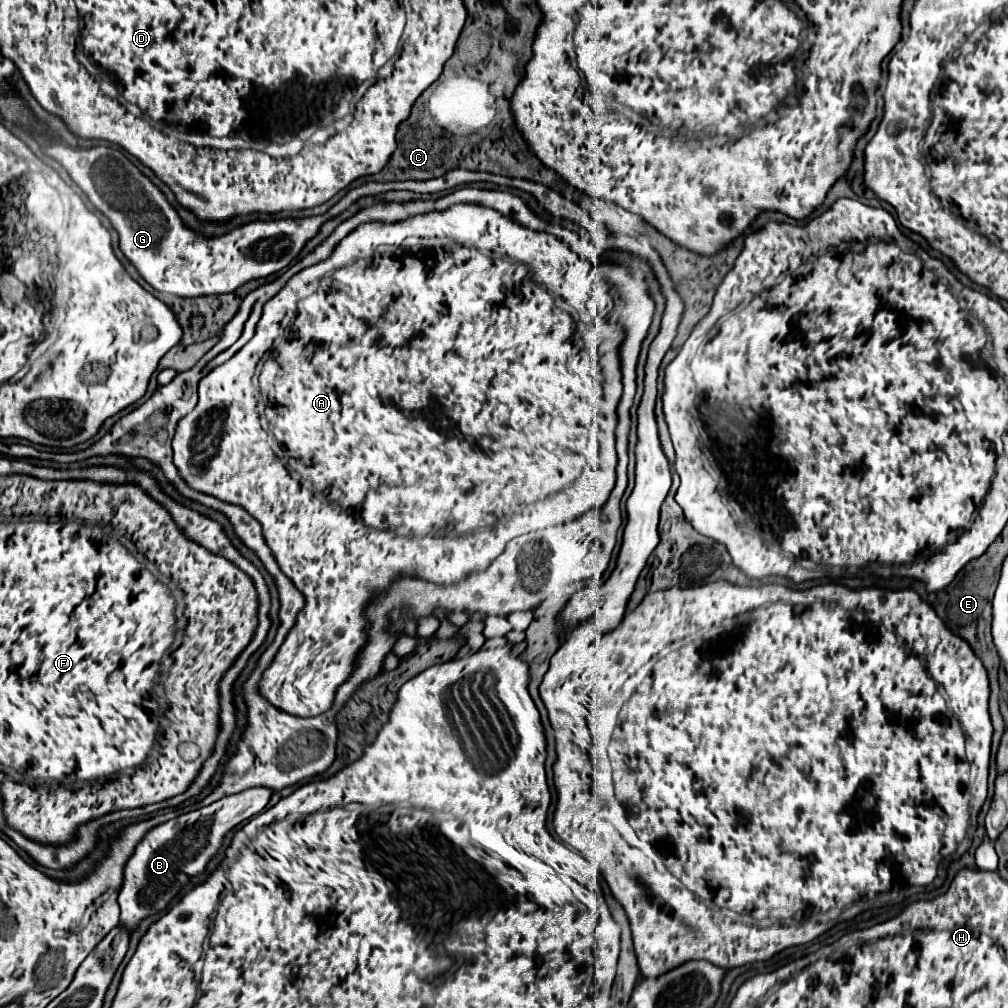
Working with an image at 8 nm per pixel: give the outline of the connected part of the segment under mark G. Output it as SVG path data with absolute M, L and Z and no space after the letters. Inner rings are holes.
M47 136L37 138L43 146L45 154L55 158L63 164L71 176L71 180L89 196L93 206L105 214L113 228L119 232L119 242L123 254L131 260L131 264L139 270L139 274L159 292L171 292L181 298L193 296L207 296L207 294L227 294L237 290L249 280L267 278L283 268L287 268L305 244L319 234L321 226L345 212L353 202L365 196L377 196L389 190L411 190L417 194L435 194L441 190L449 190L461 184L471 182L493 182L503 188L519 188L537 198L537 202L553 216L572 222L585 221L582 209L574 202L564 198L561 194L549 190L547 186L539 186L533 182L519 182L517 178L499 178L493 174L479 174L469 170L451 170L443 178L433 178L427 182L367 182L337 202L327 214L313 216L313 218L285 218L285 220L271 220L271 222L251 222L239 228L233 228L229 234L221 238L203 238L193 230L185 228L179 214L171 208L165 200L163 192L143 176L137 166L133 166L125 154L119 150L111 150L105 146L97 148L71 148L61 140L49 140Z

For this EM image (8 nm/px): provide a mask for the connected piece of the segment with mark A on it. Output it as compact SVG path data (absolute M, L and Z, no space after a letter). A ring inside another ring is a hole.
M457 204L457 206L451 206L451 208L447 208L447 212L437 212L437 214L423 214L423 216L415 216L415 218L413 218L413 220L407 220L407 222L401 222L401 224L375 224L375 222L369 222L369 224L363 224L363 226L359 226L359 228L357 228L357 230L353 230L353 232L351 232L351 234L349 234L349 236L347 236L347 238L345 238L345 240L343 240L343 242L341 242L341 244L339 244L339 246L337 246L337 248L335 248L335 254L331 254L331 258L329 258L329 260L327 260L327 262L321 262L321 264L319 264L319 266L311 266L311 268L305 268L305 270L303 270L303 272L299 272L299 274L295 274L295 276L293 276L293 278L291 278L291 280L289 280L289 282L287 282L287 286L285 286L285 288L283 288L283 290L281 290L281 292L279 292L279 294L277 294L277 296L275 296L275 298L271 298L271 300L269 300L269 302L267 302L267 304L265 304L265 305L264 305L264 307L263 307L263 313L262 313L262 316L261 316L261 318L260 318L260 320L259 320L259 322L258 322L258 323L257 323L257 326L256 326L256 330L255 330L255 336L253 336L253 338L251 338L251 340L249 340L249 342L247 342L247 344L245 344L245 346L243 346L243 348L241 348L241 350L239 350L239 352L237 352L237 354L235 354L235 356L233 356L233 358L231 358L231 360L229 360L229 362L225 362L225 364L223 364L223 366L217 366L217 368L215 368L215 370L213 370L213 372L209 372L209 374L207 374L207 376L205 376L205 378L203 378L203 380L201 380L201 382L199 382L199 404L197 404L197 406L195 406L195 410L193 410L193 412L191 412L191 414L187 414L187 416L185 416L185 418L183 418L183 420L181 420L181 422L179 422L179 426L177 426L177 434L175 434L175 438L173 438L173 464L175 464L175 468L177 468L177 472L179 472L179 476L181 476L181 478L183 478L183 480L185 480L185 482L187 482L187 486L191 486L191 488L193 488L193 490L197 490L197 492L203 492L203 494L209 494L209 496L213 496L213 498L217 498L217 500L221 500L221 502L229 502L229 504L235 504L235 506L241 506L241 508L243 508L243 510L245 510L245 512L247 512L247 514L251 514L251 516L253 516L253 520L255 520L255 522L259 522L259 530L261 530L261 534L262 534L262 528L263 528L263 546L265 546L265 550L263 550L263 552L261 552L261 558L259 558L259 560L261 560L261 562L263 562L263 566L265 566L265 570L267 570L267 572L269 572L269 574L271 574L271 576L273 576L273 580L275 580L275 586L277 586L277 592L279 592L279 604L281 604L281 608L279 608L279 620L281 620L281 624L279 624L279 628L277 628L277 634L275 634L275 638L285 638L285 636L287 636L287 638L285 638L285 642L283 642L283 644L281 644L281 648L279 648L279 650L277 650L277 654L271 654L271 650L267 650L267 654L261 654L261 656L259 656L259 662L257 662L257 666L255 666L255 668L253 668L253 672L251 672L251 674L249 674L249 676L247 676L247 680L245 680L245 682L243 682L243 684L241 684L241 694L243 694L243 698L245 698L245 704L247 704L247 728L245 728L245 732L243 732L243 736L241 736L241 738L243 738L243 740L245 740L245 742L247 742L247 744L281 744L281 746L283 746L283 742L287 742L287 740L289 740L289 738L291 738L291 736L295 736L295 734L297 734L297 726L299 726L299 722L297 722L297 720L295 720L295 718L291 718L291 716L299 716L299 718L309 718L309 716L319 716L319 714L323 714L323 712L325 712L325 710L329 710L329 708L331 708L331 702L333 702L333 696L335 696L335 699L334 699L334 702L333 702L333 705L332 705L332 706L335 706L335 700L339 700L339 684L341 684L341 682L345 682L345 678L347 678L347 676L349 676L349 672L351 672L351 666L353 666L353 660L355 660L355 654L357 654L357 648L359 648L359 646L363 646L363 645L364 645L364 644L365 644L365 642L366 642L366 634L365 634L365 633L364 633L364 632L365 632L365 631L366 631L366 629L367 629L367 628L368 628L368 625L369 625L369 621L368 621L368 619L367 619L367 616L366 616L366 613L365 613L365 611L363 611L363 610L364 610L364 608L366 608L366 611L367 611L367 614L368 614L368 618L369 618L369 620L370 620L370 628L369 628L369 629L368 629L368 630L367 630L367 642L369 642L369 640L371 640L371 634L373 634L373 630L375 630L375 632L387 632L387 634L397 634L397 633L391 633L391 632L389 632L389 633L388 633L388 631L387 631L387 630L388 630L388 627L389 627L389 623L390 623L390 621L391 621L391 619L390 619L390 618L389 618L389 616L390 616L390 614L391 614L391 612L392 612L392 611L394 611L394 610L395 610L395 609L398 609L398 608L395 608L395 604L397 604L397 602L393 602L393 600L391 600L391 596L395 596L395 598L397 598L397 596L399 596L399 594L401 594L401 592L405 592L405 588L407 588L407 586L405 586L405 580L403 580L403 578L401 578L401 579L400 579L400 580L399 580L399 581L398 581L398 582L393 582L393 580L397 580L397 576L395 576L395 574L399 574L399 572L401 572L401 574L419 574L419 576L421 576L421 574L423 574L423 578L425 578L425 580L431 580L431 582L435 582L435 584L453 584L453 582L459 582L459 580L463 580L463 578L465 578L465 576L467 576L467 574L469 574L469 572L475 572L475 570L483 570L483 568L487 568L487 566L489 566L489 564L491 564L491 562L493 562L493 560L495 560L495 558L497 558L497 556L499 556L499 554L501 554L501 552L503 552L503 550L505 550L505 544L507 544L507 542L509 542L509 540L511 540L511 538L517 538L517 536L519 536L519 534L525 534L525 532L531 532L531 530L541 530L541 528L547 528L547 526L557 526L557 524L565 524L565 522L571 522L571 520L575 520L575 518L579 518L579 516L581 516L581 514L583 514L583 512L585 512L585 510L587 510L587 508L599 508L599 506L601 506L601 504L603 504L603 502L607 502L607 498L609 498L609 494L611 494L611 490L613 490L613 486L615 486L615 482L616 482L616 466L617 466L617 454L616 454L616 449L615 449L615 429L616 429L616 426L617 426L617 421L618 421L618 417L617 417L617 406L618 406L618 404L619 404L619 398L621 398L621 390L623 390L623 386L621 386L621 370L619 370L619 344L621 344L621 338L623 338L623 334L621 334L621 328L620 328L620 326L618 326L618 325L617 325L617 324L614 324L614 323L611 323L611 322L610 322L610 321L608 321L608 320L607 320L607 319L606 319L606 318L605 318L605 317L604 317L604 314L602 314L602 315L597 315L597 316L598 316L598 317L597 317L597 319L598 319L598 320L599 320L599 333L598 333L598 332L595 332L595 333L594 333L594 332L593 332L593 330L592 330L592 329L593 329L593 325L591 325L591 323L593 323L593 316L592 316L592 314L591 314L591 313L593 313L593 312L591 312L591 311L588 311L588 310L587 310L587 306L586 306L586 301L587 301L587 300L588 300L588 299L590 299L590 300L591 300L591 301L592 301L592 302L593 302L593 303L592 303L592 305L593 305L593 306L596 306L596 303L603 303L603 299L607 299L607 301L608 301L608 303L609 303L609 304L610 304L610 308L611 308L611 307L612 307L612 306L613 306L613 300L614 300L614 298L613 298L613 291L612 291L612 289L611 289L611 288L610 288L610 287L605 287L605 289L604 289L604 294L596 294L596 285L594 285L594 284L595 284L595 282L594 282L594 280L593 280L593 279L591 279L591 278L590 278L590 277L588 277L588 275L589 275L589 272L591 272L591 266L589 266L589 262L585 262L585 260L581 260L581 262L577 262L577 260L575 260L575 254L573 254L573 252L571 252L571 250L569 250L569 248L567 248L567 245L566 245L566 244L565 244L565 243L564 243L564 242L562 242L562 241L561 241L561 240L559 240L559 239L558 239L558 238L555 238L555 236L551 236L551 234L539 234L539 232L533 232L533 230L527 230L527 228L523 228L523 226L519 226L519 224L517 224L517 222L515 222L515 226L511 226L511 220L509 220L509 218L503 218L503 214L497 214L497 212L495 212L495 210L487 210L487 208L483 208L483 206L475 206L475 204ZM505 260L517 260L517 262L519 262L519 264L523 264L523 266L527 266L527 270L529 270L529 276L531 276L531 278L527 278L527 270L523 270L523 266L519 266L519 264L511 264L511 262L505 262ZM423 350L435 350L435 354L439 354L439 358L443 358L443 354L451 354L451 370L435 370L435 366L431 366L431 370L427 370L427 386L423 386ZM259 362L263 362L263 366L261 366L261 372L259 372L259 388L257 388L257 390L259 390L259 394L249 394L249 392L247 392L247 390L253 390L253 384L251 384L251 378L253 378L253 374L255 374L255 368L257 368L257 364L259 364ZM261 426L263 426L263 430L267 430L267 434L271 434L271 438L275 438L275 442L277 442L277 454L279 454L279 458L283 458L283 466L287 466L287 470L291 470L291 478L279 478L279 474L281 474L281 470L277 470L277 454L275 454L275 442L263 442L263 434L261 434L261 432L259 432L259 428L261 428ZM363 454L399 454L399 458L387 458L387 462L379 462L379 466L375 466L375 474L367 474L367 458L363 458ZM295 478L299 478L299 480L309 480L309 482L307 482L307 490L303 490L303 486L299 486L299 482L295 482ZM319 478L323 478L323 486L327 486L327 488L331 488L331 490L327 490L327 488L317 488L317 486L315 486L315 484L313 484L313 482L319 482ZM339 490L343 490L343 494L347 494L347 498L343 498L343 506L347 506L347 510L351 510L351 514L347 514L347 510L339 510L339 506L335 506L335 498L331 498L331 494L339 494ZM389 582L393 582L393 585L392 585L392 586L391 586L391 587L389 587L389 588L388 588L388 589L387 589L387 590L386 590L386 591L385 591L385 592L383 592L383 593L380 593L380 594L377 594L377 596L376 596L376 597L375 597L375 598L374 598L374 600L373 600L373 601L372 601L372 602L371 602L371 603L370 603L370 604L369 604L369 605L368 605L368 606L365 606L365 604L367 604L367 602L369 602L369 598L371 598L371 596L373 596L373 594L375 594L375 592L379 592L379 590L383 590L383 588L385 588L385 586L387 586L387 584L389 584ZM323 608L331 608L331 618L327 618L327 616L325 616L325 612L323 612ZM257 680L259 680L259 684L257 684L257 690L259 690L259 694L261 694L261 696L263 696L263 698L265 698L265 700L267 700L267 702L269 702L269 704L271 704L271 706L275 706L275 708L277 708L277 710L283 710L283 712L287 712L287 714L283 714L283 712L265 712L265 710L275 710L275 708L271 708L271 706L267 706L267 704L265 704L265 702L263 702L263 698L259 698L259 694L257 694L257 692L255 692L255 682L257 682Z

